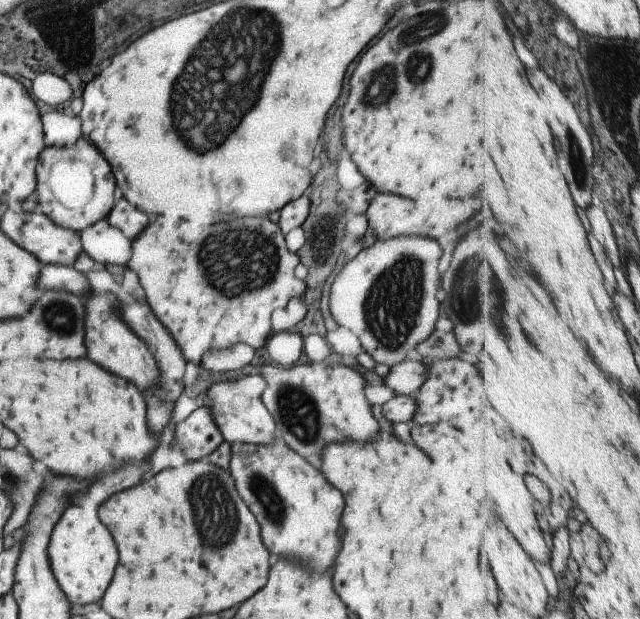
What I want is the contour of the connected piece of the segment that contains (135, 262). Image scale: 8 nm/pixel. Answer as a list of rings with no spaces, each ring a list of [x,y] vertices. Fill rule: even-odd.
[[[157,217],[133,243],[133,259],[129,261],[129,267],[137,273],[149,307],[153,311],[161,311],[155,315],[169,329],[185,359],[200,367],[201,359],[209,351],[229,349],[235,343],[247,343],[254,350],[265,346],[273,333],[273,311],[285,309],[291,299],[302,297],[306,289],[306,283],[295,277],[295,267],[299,265],[298,253],[289,251],[279,225],[257,217],[233,219],[229,223],[201,229],[199,241],[187,243],[183,251],[177,251],[177,245],[173,245],[173,251],[167,251],[167,245],[173,239],[171,229],[173,223],[169,223],[167,217]]]

